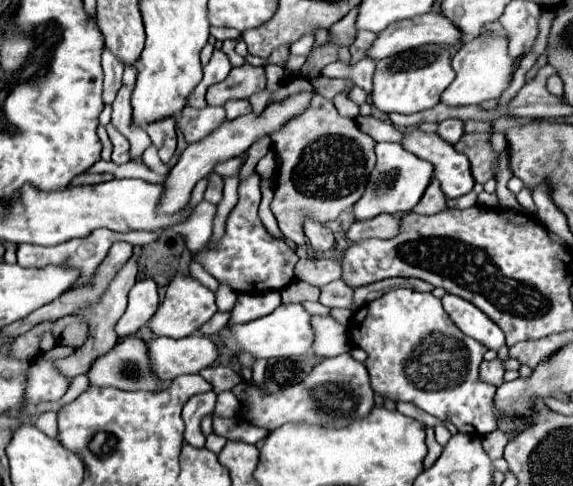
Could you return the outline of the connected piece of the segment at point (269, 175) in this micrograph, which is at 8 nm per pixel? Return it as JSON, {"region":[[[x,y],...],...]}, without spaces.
{"region":[[[271,150],[269,154],[265,154],[259,164],[257,164],[257,174],[259,176],[265,176],[267,180],[273,180],[275,174],[277,174],[277,168],[279,168],[279,156],[275,156],[275,152]]]}

